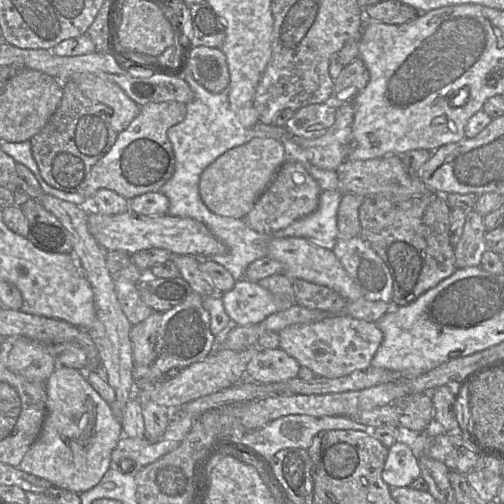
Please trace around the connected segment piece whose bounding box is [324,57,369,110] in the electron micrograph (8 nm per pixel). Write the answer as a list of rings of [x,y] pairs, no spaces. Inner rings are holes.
[[[360,57],[344,67],[334,80],[331,96],[324,102],[337,110],[346,103],[354,102],[369,82],[369,71]]]

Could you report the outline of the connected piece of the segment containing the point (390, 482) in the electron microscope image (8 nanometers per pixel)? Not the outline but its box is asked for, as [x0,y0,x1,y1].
[381,440,420,487]

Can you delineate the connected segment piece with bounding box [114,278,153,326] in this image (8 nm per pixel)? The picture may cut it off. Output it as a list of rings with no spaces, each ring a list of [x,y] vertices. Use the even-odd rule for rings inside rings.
[[[124,278],[114,281],[118,300],[130,324],[135,326],[146,320],[153,311],[140,298],[137,285]]]

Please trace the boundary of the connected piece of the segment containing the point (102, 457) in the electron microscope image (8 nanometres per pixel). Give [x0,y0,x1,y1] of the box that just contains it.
[18,366,123,494]

